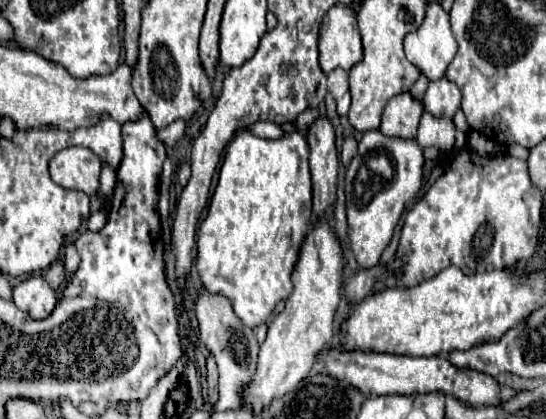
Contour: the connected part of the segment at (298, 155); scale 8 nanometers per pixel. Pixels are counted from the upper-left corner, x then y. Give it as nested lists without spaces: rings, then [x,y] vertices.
[[[240,132],[226,148],[220,168],[218,186],[210,200],[206,218],[198,230],[196,268],[208,294],[220,294],[232,302],[236,316],[244,326],[258,326],[270,320],[274,306],[292,294],[290,274],[296,264],[296,254],[312,220],[312,180],[308,168],[308,144],[300,132],[286,132],[278,140],[256,138],[250,132]]]

